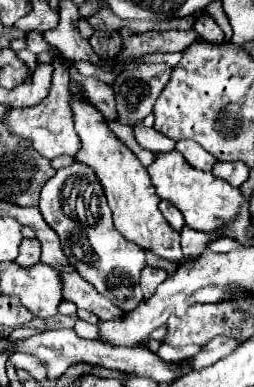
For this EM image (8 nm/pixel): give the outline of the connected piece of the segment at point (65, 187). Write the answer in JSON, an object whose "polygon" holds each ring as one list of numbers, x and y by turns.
{"polygon":[[81,162,59,168,41,190,39,210,45,222,59,234,65,256,69,256,69,262,83,280,93,284,103,296,109,296,109,300,113,300,121,310,133,310,143,300,139,276,147,266,145,252,113,228,111,208,107,206,103,186,93,168]]}

